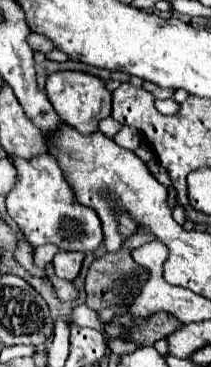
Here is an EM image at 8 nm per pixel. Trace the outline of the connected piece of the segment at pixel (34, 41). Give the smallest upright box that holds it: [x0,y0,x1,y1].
[27,33,55,53]

